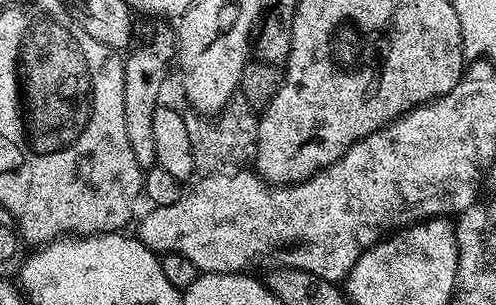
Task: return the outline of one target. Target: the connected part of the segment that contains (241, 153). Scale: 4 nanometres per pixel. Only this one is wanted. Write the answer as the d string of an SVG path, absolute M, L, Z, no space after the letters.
M242 96L228 102L225 109L214 116L185 117L185 128L189 128L189 144L193 144L195 169L200 175L218 174L232 168L246 167L257 152L259 114Z

